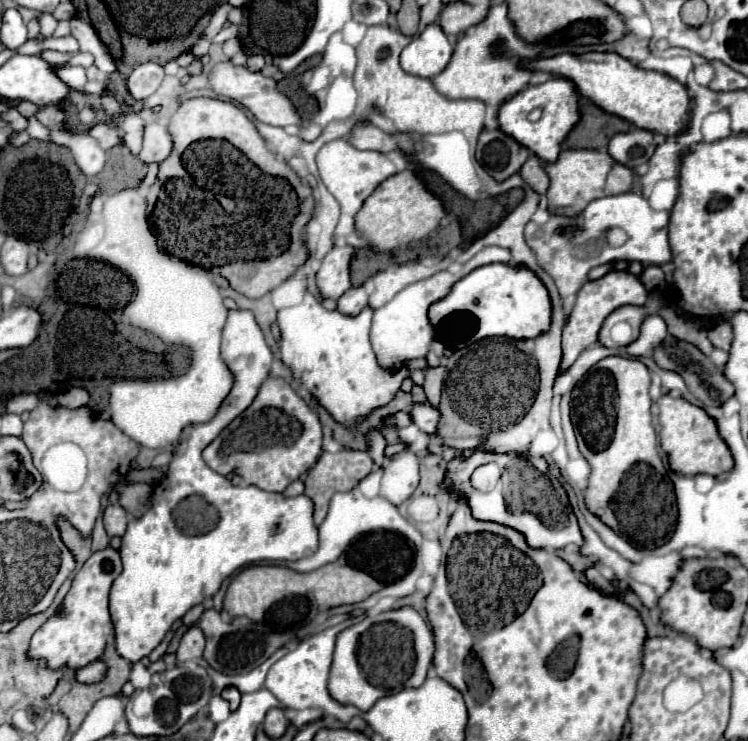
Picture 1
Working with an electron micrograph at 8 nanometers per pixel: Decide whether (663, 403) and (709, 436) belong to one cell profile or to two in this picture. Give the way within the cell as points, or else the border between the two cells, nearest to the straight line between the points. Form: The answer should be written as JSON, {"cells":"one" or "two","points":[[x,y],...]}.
{"cells":"one","points":[[670,423],[699,436]]}

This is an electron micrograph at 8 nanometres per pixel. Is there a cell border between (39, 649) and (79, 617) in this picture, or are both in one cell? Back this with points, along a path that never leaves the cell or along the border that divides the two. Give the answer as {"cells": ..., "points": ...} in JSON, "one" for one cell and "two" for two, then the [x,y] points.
{"cells":"one","points":[[60,635]]}

